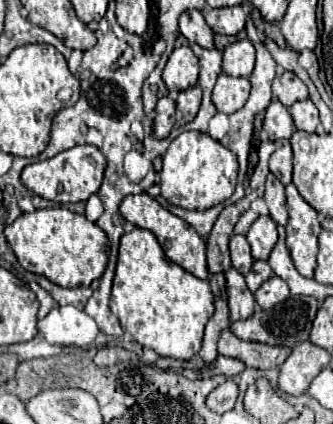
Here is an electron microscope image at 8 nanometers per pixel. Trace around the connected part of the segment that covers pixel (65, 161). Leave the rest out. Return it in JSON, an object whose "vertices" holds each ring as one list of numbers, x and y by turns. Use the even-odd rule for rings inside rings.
{"vertices":[[77,145,73,149,61,151,59,155,45,159,45,161,35,161,27,165,21,171,21,183,37,193,43,199,55,201,55,203,77,203,77,201,87,201,93,193,99,191,99,185,103,181,103,171,105,171,105,157,95,145]]}

